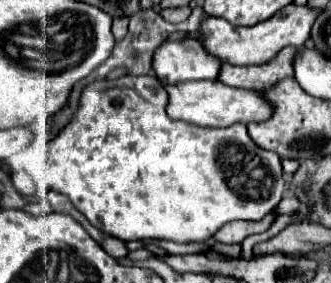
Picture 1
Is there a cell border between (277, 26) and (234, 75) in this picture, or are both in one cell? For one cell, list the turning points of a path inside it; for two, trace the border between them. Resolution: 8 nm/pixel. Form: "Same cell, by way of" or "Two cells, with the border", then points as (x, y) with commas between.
Two cells, with the border (222, 63), (235, 66), (261, 65), (273, 60), (283, 48), (295, 47), (300, 49)

